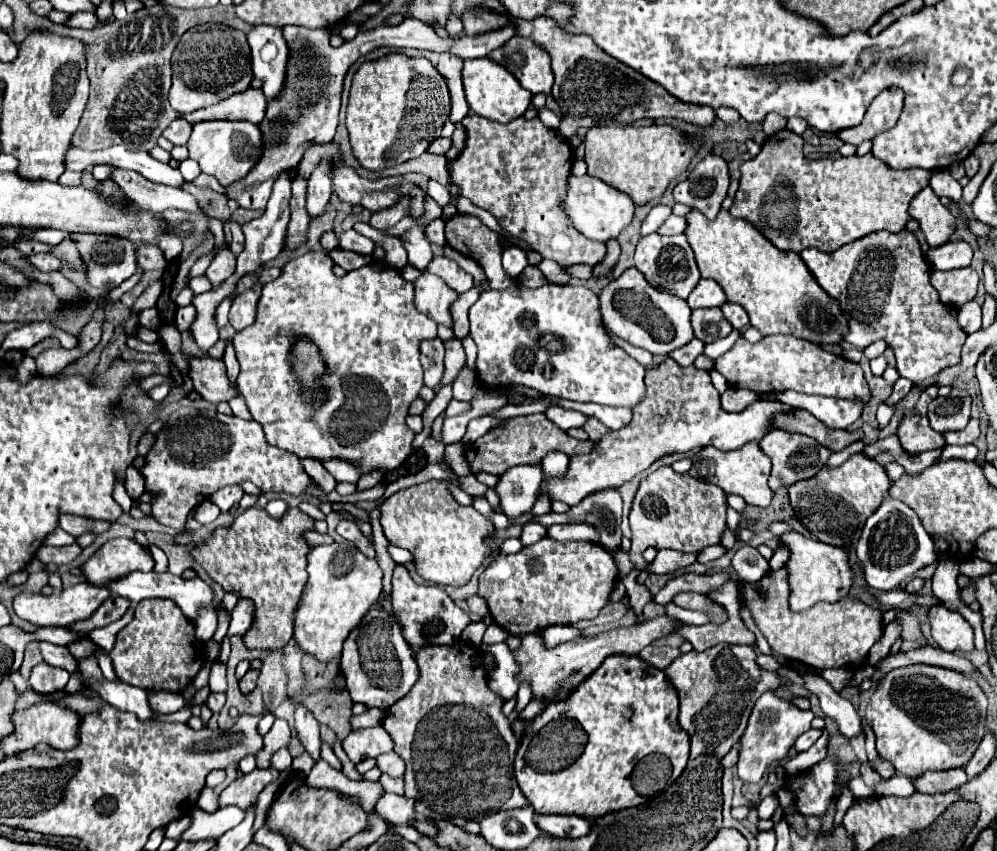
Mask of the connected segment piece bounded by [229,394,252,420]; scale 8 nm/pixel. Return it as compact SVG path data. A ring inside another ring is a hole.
M241 394L229 401L229 406L232 410L233 415L245 420L252 419L245 400Z

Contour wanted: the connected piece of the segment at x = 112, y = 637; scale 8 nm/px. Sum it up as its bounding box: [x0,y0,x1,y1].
[89,607,134,652]

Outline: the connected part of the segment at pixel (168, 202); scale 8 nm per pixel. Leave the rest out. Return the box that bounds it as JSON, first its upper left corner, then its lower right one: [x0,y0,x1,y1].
[110,167,198,213]

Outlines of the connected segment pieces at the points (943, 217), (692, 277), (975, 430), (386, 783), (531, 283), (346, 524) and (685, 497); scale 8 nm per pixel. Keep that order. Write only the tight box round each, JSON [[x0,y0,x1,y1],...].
[[910,187,956,247],[634,233,700,299],[944,418,980,445],[380,773,404,795],[518,265,548,287],[336,520,376,558],[630,467,726,553]]

